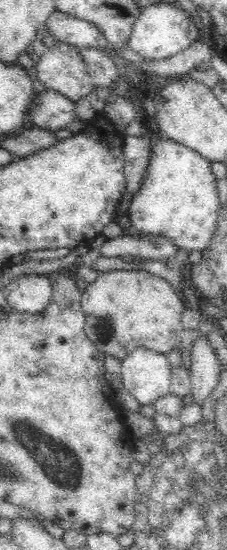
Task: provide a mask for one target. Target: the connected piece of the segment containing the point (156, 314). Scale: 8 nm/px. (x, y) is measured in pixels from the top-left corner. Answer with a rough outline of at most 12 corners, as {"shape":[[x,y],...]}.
{"shape":[[143,269],[99,273],[84,331],[120,361],[176,349],[183,295]]}

